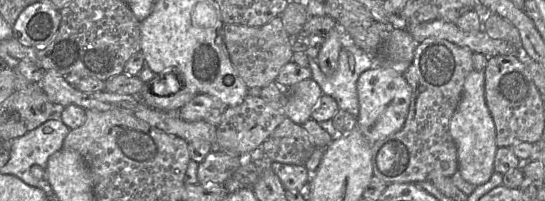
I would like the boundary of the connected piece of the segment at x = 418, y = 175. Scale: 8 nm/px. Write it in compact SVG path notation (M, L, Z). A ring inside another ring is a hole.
M427 38L418 43L411 65L403 73L412 89L408 115L403 128L372 144L373 175L387 185L392 183L415 183L427 181L430 172L452 177L458 170L456 144L450 134L450 121L460 102L465 79L473 67L473 52L467 47L458 46L445 39Z

